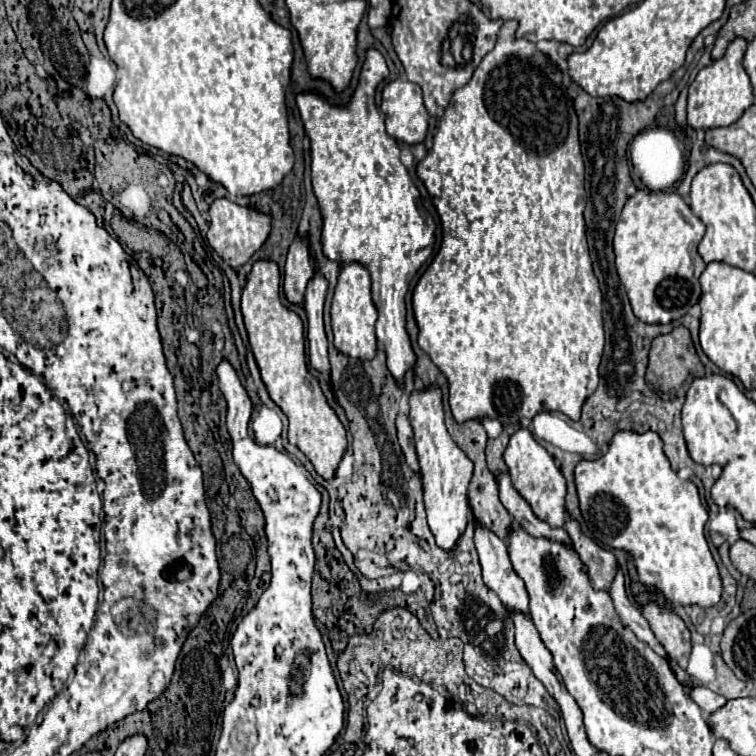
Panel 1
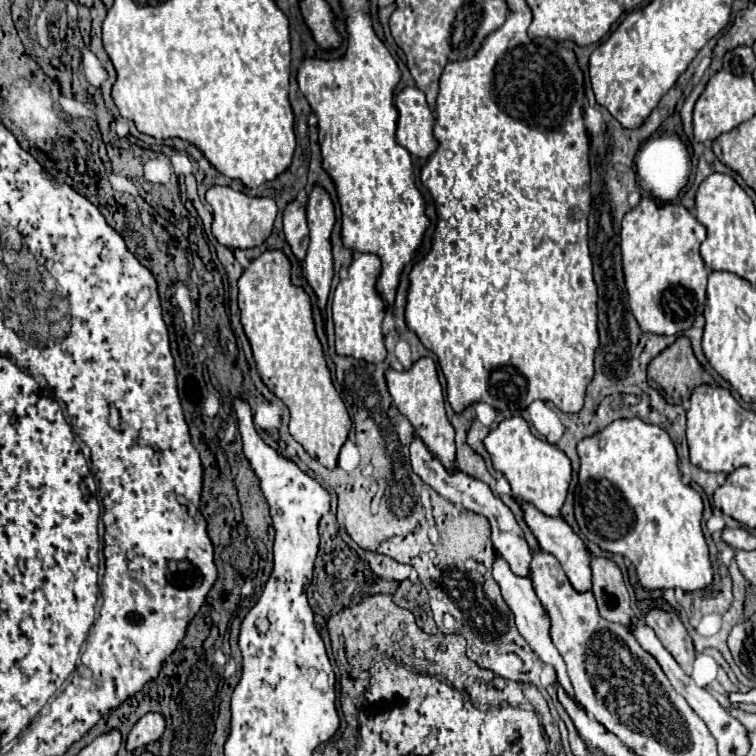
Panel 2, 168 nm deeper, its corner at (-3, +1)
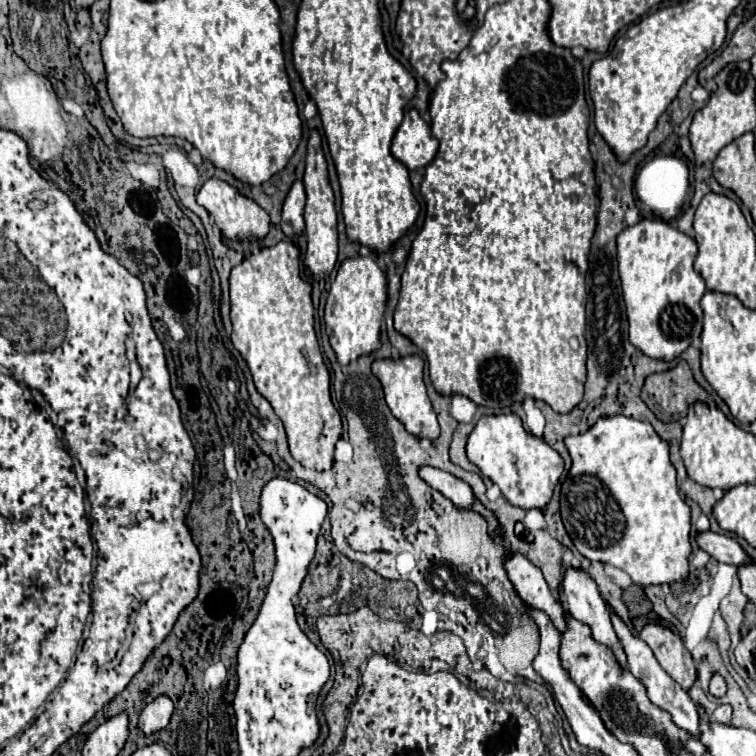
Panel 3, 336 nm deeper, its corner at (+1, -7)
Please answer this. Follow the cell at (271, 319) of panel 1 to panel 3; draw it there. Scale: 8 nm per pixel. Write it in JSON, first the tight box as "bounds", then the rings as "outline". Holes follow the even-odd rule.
{"bounds":[230,240,342,470],"outline":[[[282,240],[270,248],[262,248],[260,252],[256,254],[250,254],[248,258],[244,258],[240,264],[236,264],[230,272],[230,318],[232,318],[232,326],[234,326],[234,332],[232,332],[232,344],[234,348],[242,354],[242,358],[246,360],[248,368],[250,368],[250,374],[254,378],[254,384],[256,384],[256,390],[272,404],[274,412],[278,414],[278,418],[282,420],[284,428],[286,428],[286,436],[288,436],[288,446],[290,446],[290,454],[294,460],[298,460],[304,468],[312,468],[312,470],[330,470],[332,468],[332,462],[334,462],[334,444],[338,442],[340,434],[342,434],[342,420],[340,420],[340,414],[338,410],[334,408],[332,400],[330,400],[330,372],[324,364],[324,358],[322,358],[322,352],[320,352],[320,346],[318,346],[318,340],[316,340],[316,332],[314,332],[314,304],[312,304],[312,286],[310,282],[306,282],[302,276],[300,276],[300,248],[294,244],[294,242],[288,242],[288,240]]]}

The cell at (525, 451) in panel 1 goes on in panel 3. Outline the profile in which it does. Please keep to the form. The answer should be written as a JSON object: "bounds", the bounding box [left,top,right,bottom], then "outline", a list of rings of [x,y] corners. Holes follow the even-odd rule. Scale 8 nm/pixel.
{"bounds":[466,414,564,510],"outline":[[[516,414],[482,416],[466,442],[466,456],[494,484],[500,486],[506,500],[520,508],[544,510],[552,498],[552,490],[564,470],[562,456],[542,438],[528,434]]]}

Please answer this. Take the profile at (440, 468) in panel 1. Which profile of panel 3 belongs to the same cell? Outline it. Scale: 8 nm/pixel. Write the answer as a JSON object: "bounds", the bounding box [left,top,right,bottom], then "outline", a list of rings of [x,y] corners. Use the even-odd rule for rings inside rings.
{"bounds":[372,356,440,440],"outline":[[[402,356],[398,360],[382,358],[382,360],[374,360],[372,364],[372,372],[382,382],[384,396],[386,396],[386,402],[392,414],[406,426],[410,434],[418,438],[424,436],[428,440],[434,440],[440,434],[440,426],[432,410],[432,404],[428,400],[428,394],[426,394],[422,370],[424,370],[424,360],[420,356]]]}

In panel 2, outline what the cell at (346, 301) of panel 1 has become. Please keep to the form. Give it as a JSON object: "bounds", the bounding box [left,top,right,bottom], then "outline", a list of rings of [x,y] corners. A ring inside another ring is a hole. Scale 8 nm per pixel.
{"bounds":[332,254,386,364],"outline":[[[358,254],[348,268],[348,276],[340,280],[334,292],[332,318],[336,326],[336,352],[380,364],[386,358],[382,318],[384,304],[376,292],[376,276],[380,276],[380,258],[376,254]]]}

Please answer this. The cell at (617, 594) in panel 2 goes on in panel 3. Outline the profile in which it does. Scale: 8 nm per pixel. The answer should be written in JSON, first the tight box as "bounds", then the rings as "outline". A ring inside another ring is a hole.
{"bounds":[612,614,700,740],"outline":[[[612,614],[612,624],[614,624],[616,634],[620,636],[620,640],[622,640],[622,644],[624,644],[624,652],[628,652],[628,670],[634,674],[634,678],[638,678],[638,680],[644,684],[650,702],[656,704],[660,710],[668,712],[670,718],[672,718],[672,722],[674,722],[678,728],[686,730],[692,738],[700,740],[700,714],[698,714],[696,704],[690,700],[688,692],[682,690],[682,686],[676,684],[676,682],[662,670],[662,666],[660,666],[658,660],[654,658],[652,650],[648,648],[648,644],[644,644],[638,636],[632,636],[630,630],[628,630],[628,626],[626,626],[616,614]]]}

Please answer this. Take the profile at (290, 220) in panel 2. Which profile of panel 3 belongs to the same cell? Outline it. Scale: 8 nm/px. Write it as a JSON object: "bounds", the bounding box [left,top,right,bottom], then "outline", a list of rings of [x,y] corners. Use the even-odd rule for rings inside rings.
{"bounds":[282,180,306,236],"outline":[[[296,180],[284,200],[282,208],[282,230],[286,236],[294,236],[304,232],[304,204],[306,204],[306,194],[304,194],[304,184],[302,180]]]}

